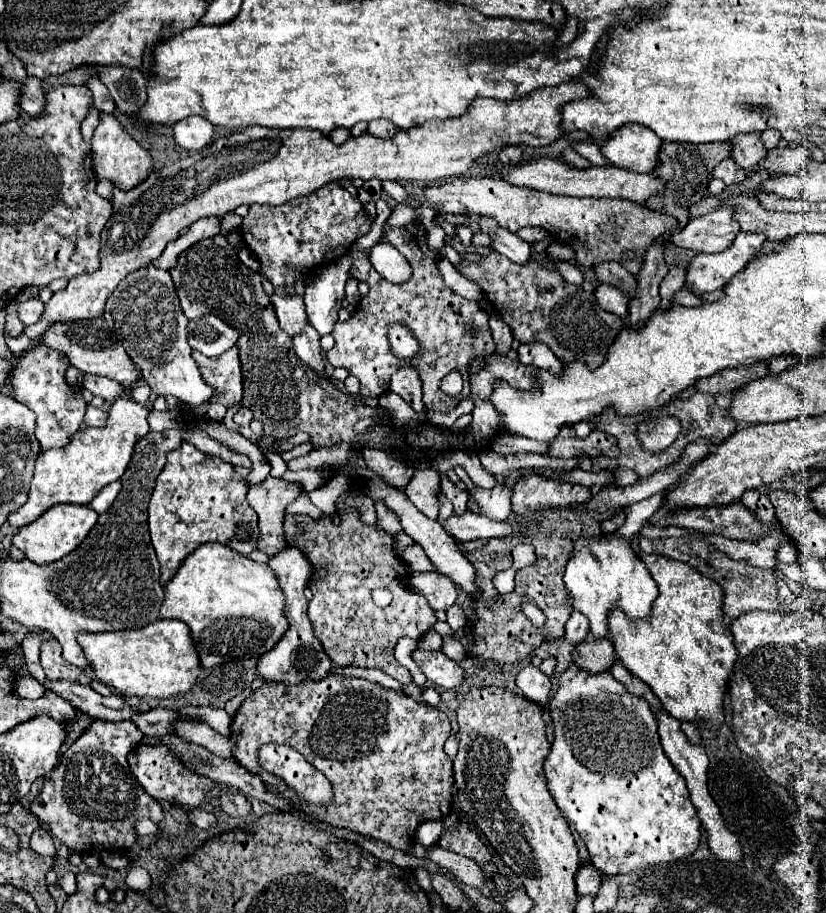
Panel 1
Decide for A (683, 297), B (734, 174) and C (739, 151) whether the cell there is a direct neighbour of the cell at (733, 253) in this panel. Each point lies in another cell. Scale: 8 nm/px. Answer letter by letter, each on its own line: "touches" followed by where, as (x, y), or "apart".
A: touches (692, 292)
B: apart
C: apart

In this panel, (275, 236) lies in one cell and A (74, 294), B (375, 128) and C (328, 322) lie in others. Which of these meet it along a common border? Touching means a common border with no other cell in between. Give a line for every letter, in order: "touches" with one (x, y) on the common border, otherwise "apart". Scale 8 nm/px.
A: touches (294, 198)
B: apart
C: touches (325, 265)

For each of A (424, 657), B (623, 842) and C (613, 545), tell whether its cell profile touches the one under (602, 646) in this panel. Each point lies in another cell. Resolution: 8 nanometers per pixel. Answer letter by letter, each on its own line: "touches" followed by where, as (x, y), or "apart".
A: apart
B: touches (589, 672)
C: touches (599, 638)

